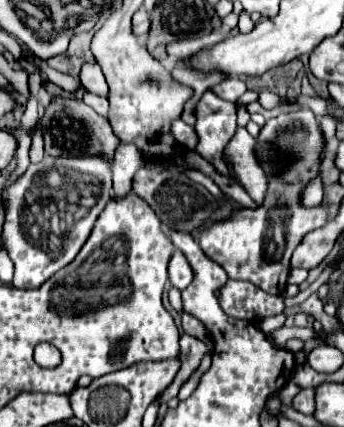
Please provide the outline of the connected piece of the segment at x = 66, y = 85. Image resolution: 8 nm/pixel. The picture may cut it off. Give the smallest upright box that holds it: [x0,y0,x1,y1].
[39,60,80,94]

